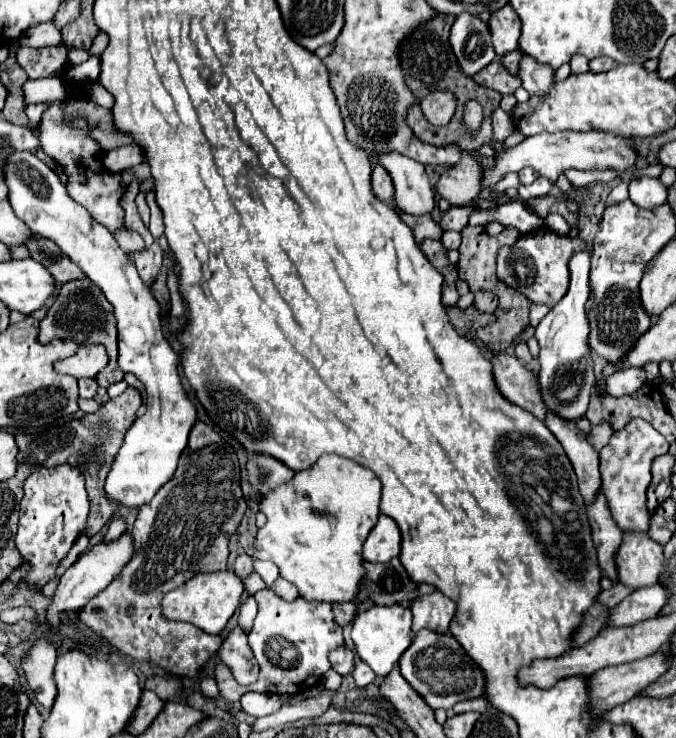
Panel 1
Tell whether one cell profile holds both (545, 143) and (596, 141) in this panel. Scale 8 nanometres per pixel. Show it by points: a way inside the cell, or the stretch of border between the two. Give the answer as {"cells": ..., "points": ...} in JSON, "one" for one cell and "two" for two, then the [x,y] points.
{"cells":"one","points":[[554,150]]}

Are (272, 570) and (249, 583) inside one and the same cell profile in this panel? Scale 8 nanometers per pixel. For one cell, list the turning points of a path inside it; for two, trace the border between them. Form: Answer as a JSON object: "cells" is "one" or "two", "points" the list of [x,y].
{"cells":"two","points":[[254,571],[257,572],[259,576],[261,576],[261,578],[267,586],[267,589]]}

